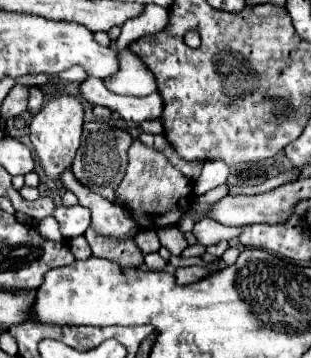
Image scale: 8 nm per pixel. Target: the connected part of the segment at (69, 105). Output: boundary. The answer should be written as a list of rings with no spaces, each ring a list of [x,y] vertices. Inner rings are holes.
[[[59,96],[45,104],[31,120],[31,144],[37,152],[37,160],[45,170],[45,176],[51,180],[59,180],[65,170],[71,168],[73,156],[77,154],[81,142],[81,126],[83,126],[83,104],[77,98]]]

